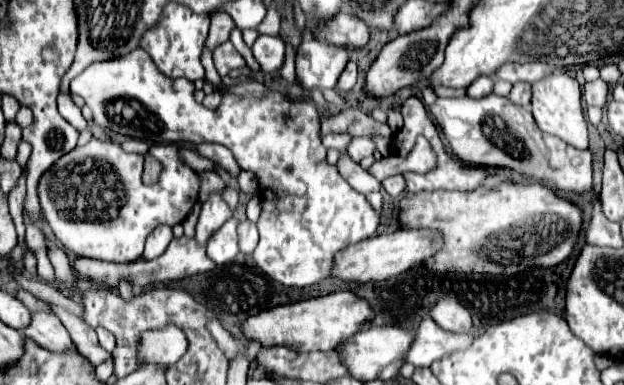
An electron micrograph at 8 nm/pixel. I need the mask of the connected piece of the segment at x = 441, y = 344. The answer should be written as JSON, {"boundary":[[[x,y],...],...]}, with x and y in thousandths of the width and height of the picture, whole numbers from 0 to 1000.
{"boundary":[[[691,823],[675,829],[665,886],[652,917],[652,943],[665,953],[691,953],[694,938],[748,906],[761,886],[761,865],[720,865],[707,855]]]}

